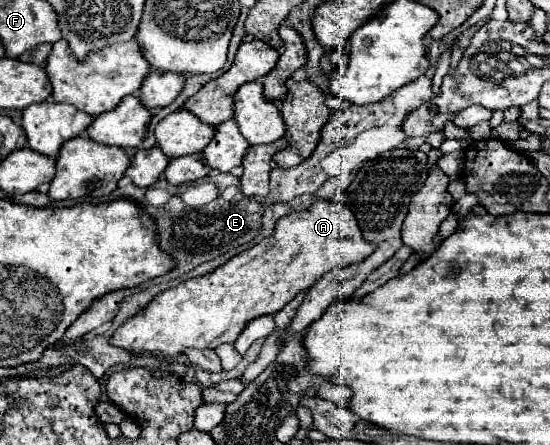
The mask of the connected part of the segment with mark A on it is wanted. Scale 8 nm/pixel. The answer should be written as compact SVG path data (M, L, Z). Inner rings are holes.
M317 199L309 211L295 211L281 217L275 223L275 229L261 243L241 251L225 265L217 267L213 273L187 279L177 287L159 293L139 315L131 317L123 327L117 329L111 343L123 347L131 353L151 353L159 357L175 357L185 351L185 347L195 349L215 349L221 343L231 343L243 331L247 321L259 315L271 315L283 309L299 291L307 291L317 279L321 279L327 271L335 267L347 267L349 263L357 263L373 251L371 245L365 245L361 229L353 213L339 203Z

